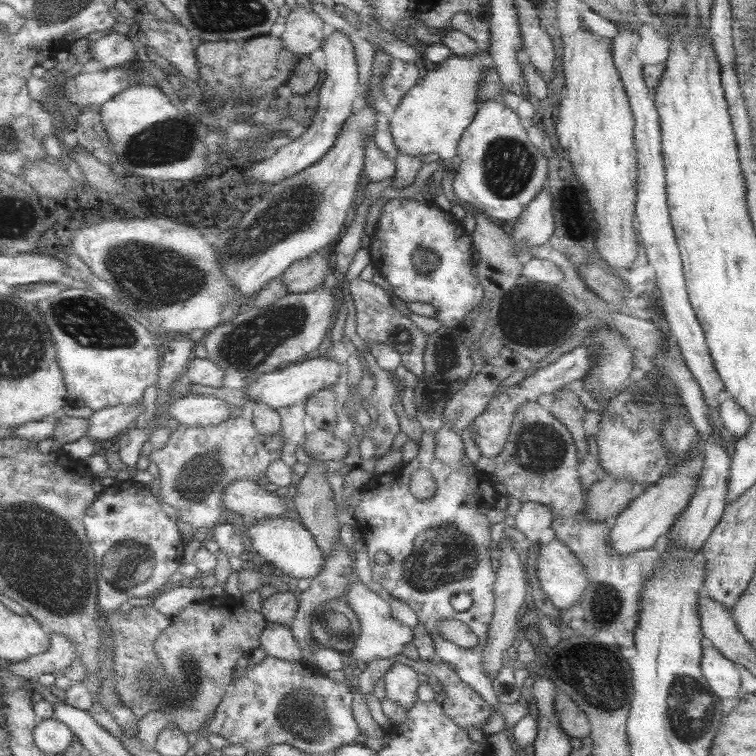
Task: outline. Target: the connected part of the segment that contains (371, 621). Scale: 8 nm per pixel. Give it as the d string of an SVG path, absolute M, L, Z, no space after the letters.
M359 578L353 582L353 586L345 592L345 600L351 604L351 608L357 612L359 620L361 620L361 636L355 642L357 648L347 656L349 664L353 668L361 668L365 664L371 664L375 660L389 660L397 654L403 654L405 646L413 640L413 628L411 626L403 626L403 622L399 622L393 614L393 606L391 600L383 600L377 592L369 590L367 584L363 584Z

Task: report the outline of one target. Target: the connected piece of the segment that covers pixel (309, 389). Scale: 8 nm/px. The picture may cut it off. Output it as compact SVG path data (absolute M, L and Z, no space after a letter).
M313 356L307 362L291 364L285 370L277 370L269 376L261 376L257 382L251 384L251 388L247 390L247 396L249 396L251 402L279 412L279 410L285 410L285 408L307 404L309 398L313 394L319 394L321 390L331 390L337 384L339 374L341 374L341 366L335 362L335 358L331 358L331 356L323 356L323 358Z

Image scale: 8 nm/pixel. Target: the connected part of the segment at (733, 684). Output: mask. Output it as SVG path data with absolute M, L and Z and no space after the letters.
M703 648L703 658L699 660L699 670L709 684L715 700L725 700L741 690L741 668L727 660L717 648Z

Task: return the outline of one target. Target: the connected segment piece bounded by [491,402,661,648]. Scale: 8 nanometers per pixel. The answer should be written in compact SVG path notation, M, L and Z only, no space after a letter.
M527 402L515 412L511 438L507 440L503 454L495 460L491 480L495 484L501 482L507 494L517 498L521 504L541 504L549 508L553 516L551 530L555 532L555 540L569 546L569 550L579 558L587 578L587 586L577 604L583 610L587 628L609 632L617 646L633 648L633 632L641 602L639 594L645 582L653 576L655 566L659 566L661 554L655 546L635 554L617 554L609 544L609 522L591 524L583 518L587 502L579 484L575 454L575 442L563 422L543 410L537 402Z

